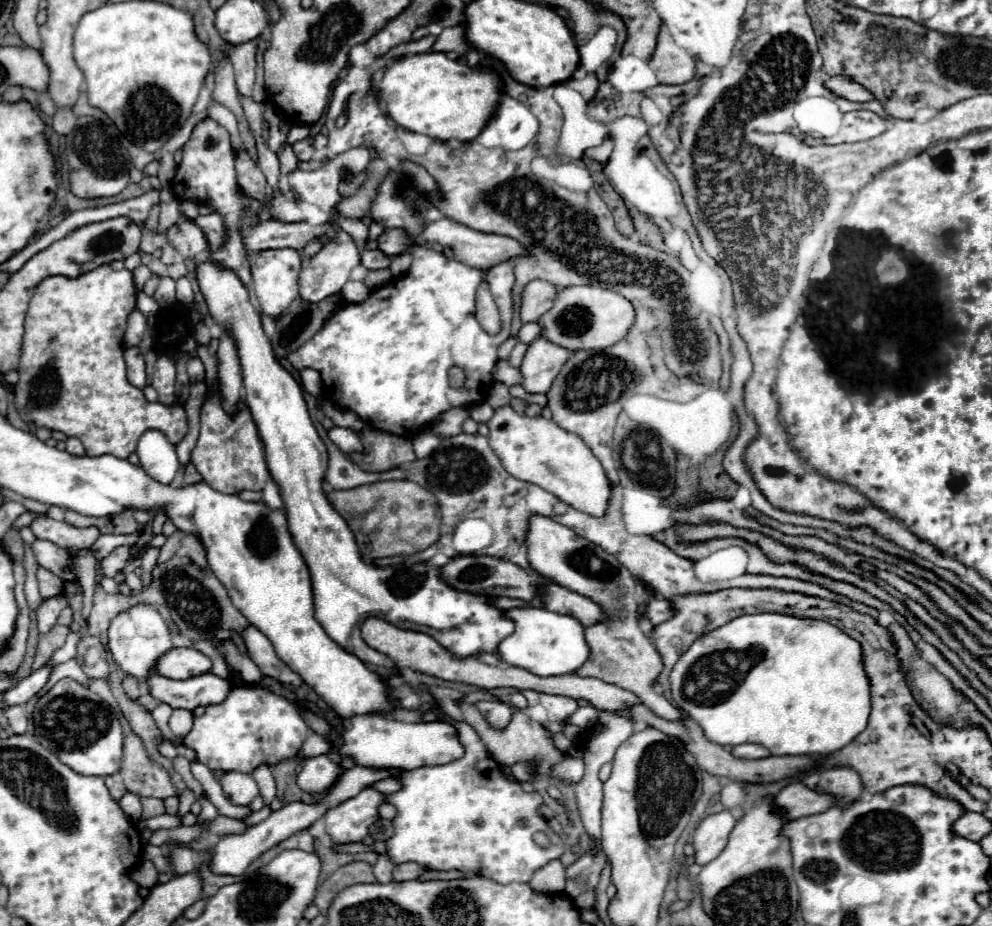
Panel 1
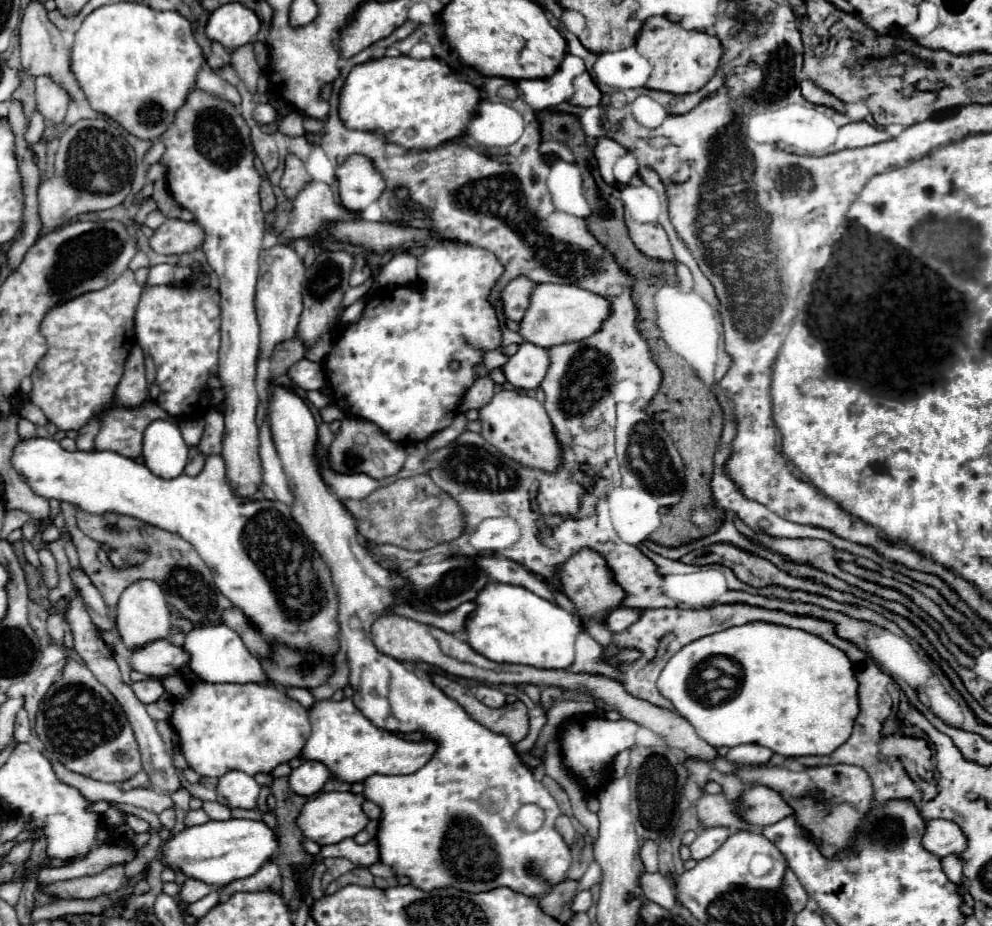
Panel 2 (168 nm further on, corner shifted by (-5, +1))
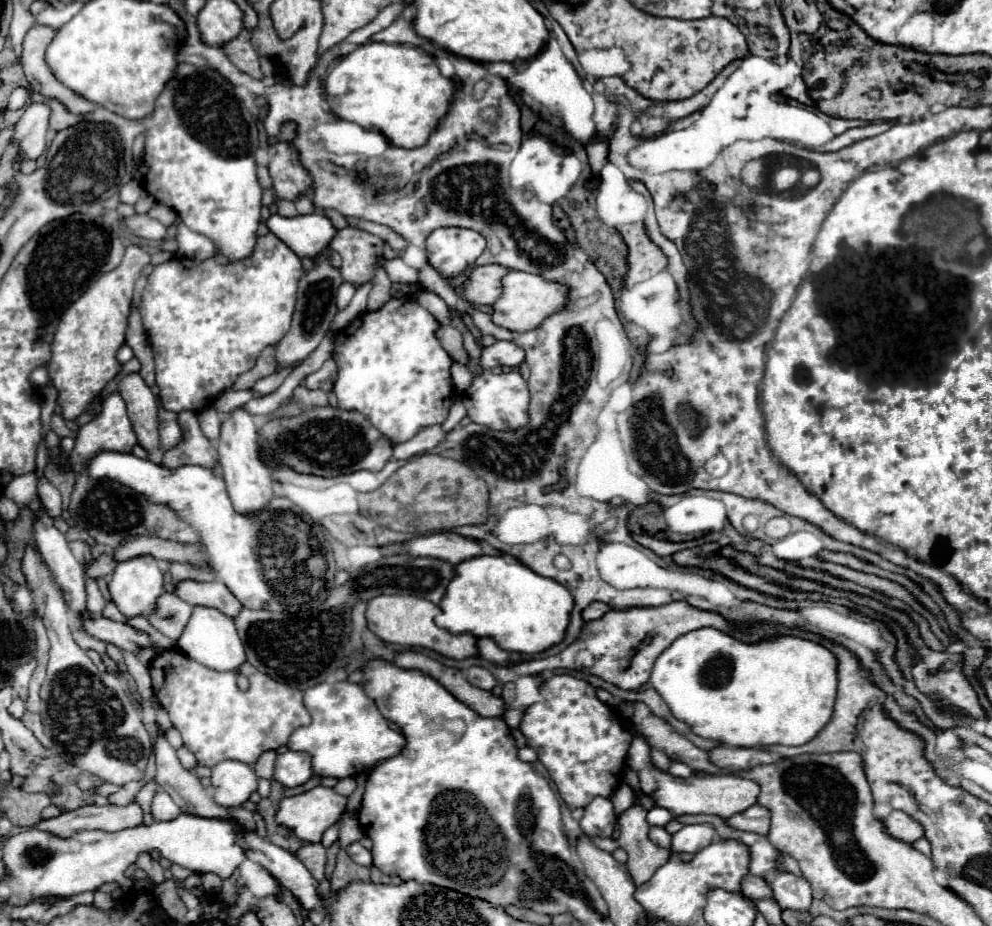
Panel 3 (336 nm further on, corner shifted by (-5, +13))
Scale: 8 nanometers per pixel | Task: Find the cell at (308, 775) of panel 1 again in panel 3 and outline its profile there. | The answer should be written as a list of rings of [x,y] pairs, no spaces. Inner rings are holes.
[[[285,752],[279,754],[275,760],[275,772],[273,772],[273,780],[283,784],[285,788],[295,788],[305,784],[309,778],[313,776],[311,770],[311,762],[305,754],[297,754],[297,752]]]

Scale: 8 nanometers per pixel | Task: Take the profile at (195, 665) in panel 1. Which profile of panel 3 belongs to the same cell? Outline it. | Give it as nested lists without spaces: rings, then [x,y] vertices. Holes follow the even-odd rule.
[[[89,616],[89,618],[85,618],[85,622],[81,622],[81,618],[79,618],[79,624],[93,638],[115,644],[117,648],[133,652],[133,654],[137,654],[139,648],[149,646],[149,636],[129,628],[125,622],[115,622],[105,616],[99,616],[99,618]]]

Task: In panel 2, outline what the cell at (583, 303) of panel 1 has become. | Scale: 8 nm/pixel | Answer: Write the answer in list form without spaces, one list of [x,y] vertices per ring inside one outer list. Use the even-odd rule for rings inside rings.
[[[537,284],[531,294],[529,310],[525,312],[521,320],[519,334],[527,342],[543,346],[543,348],[553,348],[553,346],[569,344],[569,342],[581,342],[597,334],[597,330],[601,330],[609,314],[613,314],[613,306],[601,294],[593,294],[573,284],[565,284],[565,286],[563,284]]]

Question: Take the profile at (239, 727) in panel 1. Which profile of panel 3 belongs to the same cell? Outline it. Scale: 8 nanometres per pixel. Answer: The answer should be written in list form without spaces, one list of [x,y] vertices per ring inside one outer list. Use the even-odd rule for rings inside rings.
[[[163,650],[151,660],[149,672],[157,700],[169,712],[173,726],[183,736],[183,744],[195,754],[201,766],[213,768],[223,760],[239,760],[245,764],[253,764],[263,752],[285,746],[293,730],[309,726],[309,712],[303,706],[303,692],[271,680],[267,674],[261,674],[257,668],[249,666],[249,662],[241,664],[237,670],[231,672],[217,672],[209,670],[207,666],[201,666],[199,662],[193,662],[193,658],[185,658],[185,654],[181,654],[179,650]],[[239,674],[249,680],[247,690],[239,690]]]

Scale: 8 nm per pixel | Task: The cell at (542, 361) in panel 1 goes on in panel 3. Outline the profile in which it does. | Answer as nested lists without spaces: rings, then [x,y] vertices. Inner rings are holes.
[[[495,342],[493,346],[487,346],[481,350],[479,364],[483,368],[495,368],[495,366],[519,366],[525,360],[525,352],[515,342]]]

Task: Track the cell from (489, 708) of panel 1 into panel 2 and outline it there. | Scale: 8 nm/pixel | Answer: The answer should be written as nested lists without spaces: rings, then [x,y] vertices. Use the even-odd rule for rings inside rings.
[[[481,684],[475,692],[479,702],[485,702],[485,706],[505,706],[505,694],[501,690],[495,690],[491,686]]]

